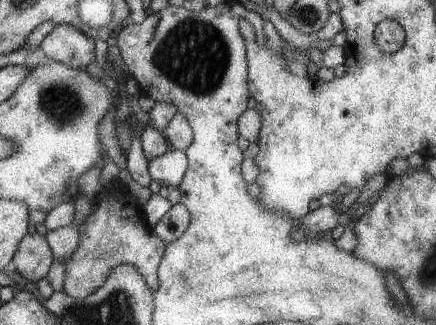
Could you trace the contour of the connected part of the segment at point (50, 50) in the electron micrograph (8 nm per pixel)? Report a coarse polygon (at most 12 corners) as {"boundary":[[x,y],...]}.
{"boundary":[[67,24],[53,25],[40,48],[69,68],[94,61],[94,41]]}

